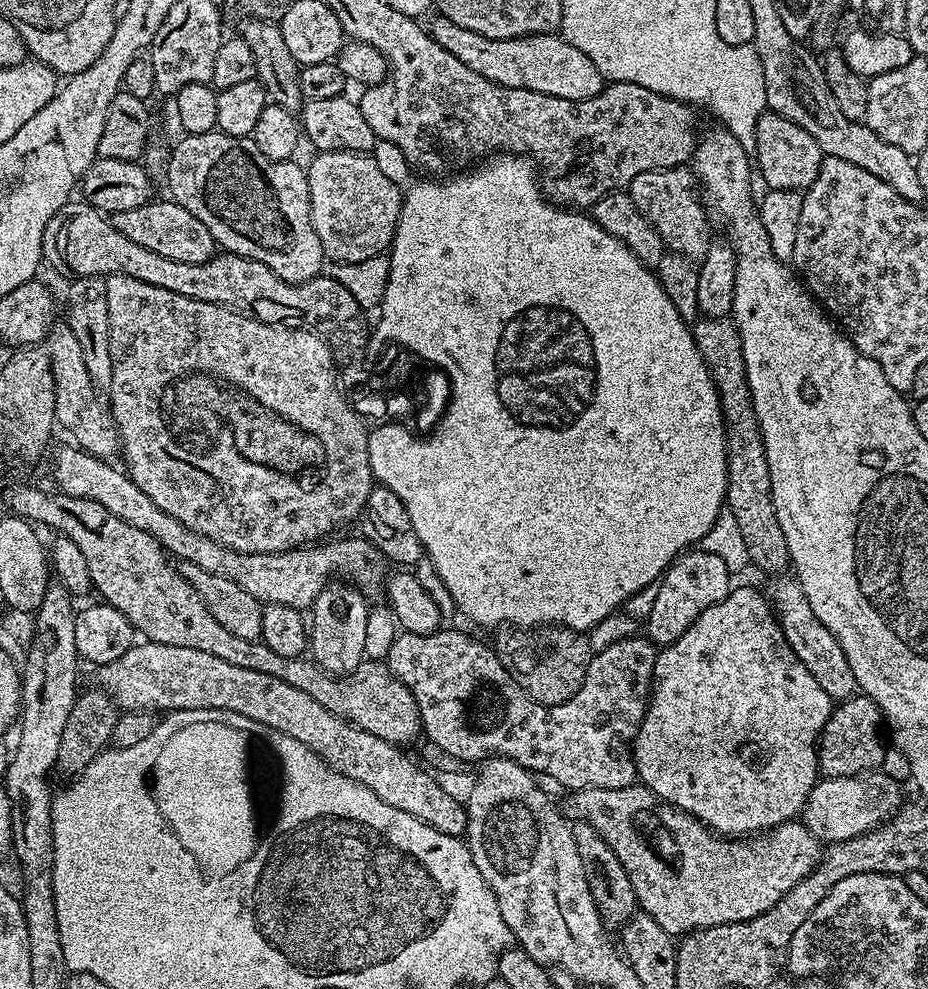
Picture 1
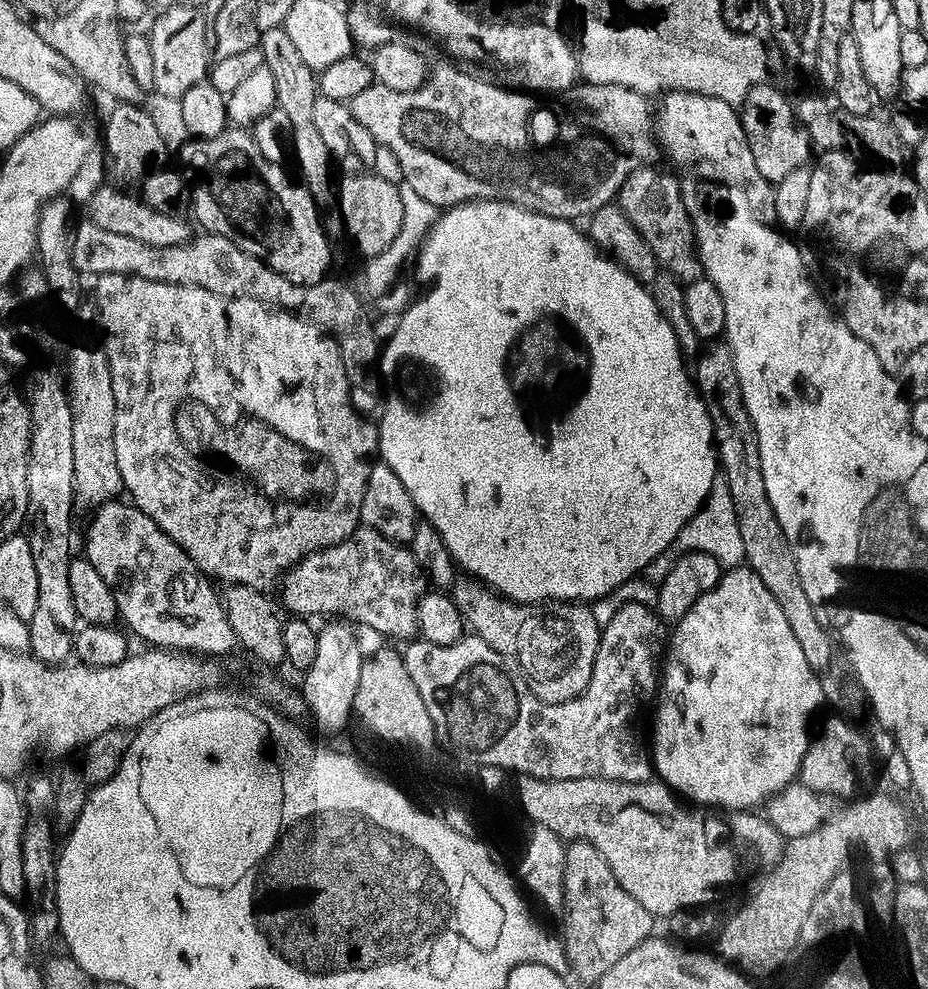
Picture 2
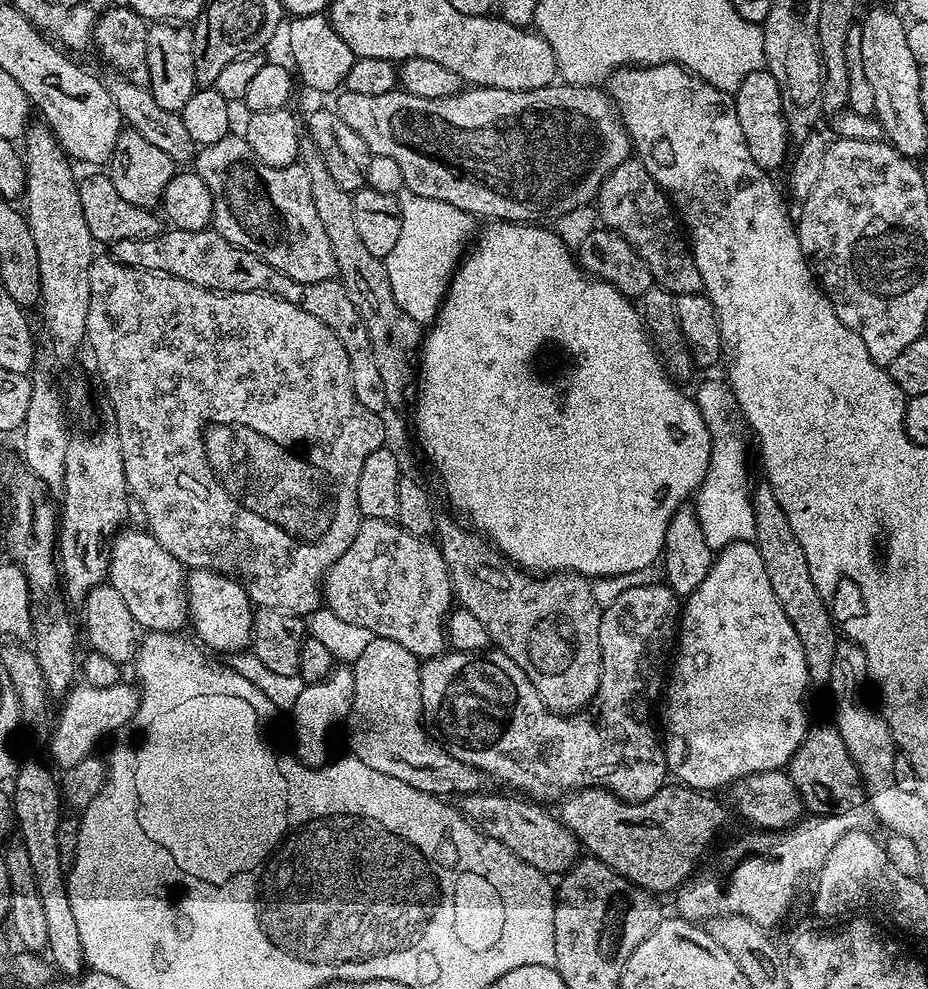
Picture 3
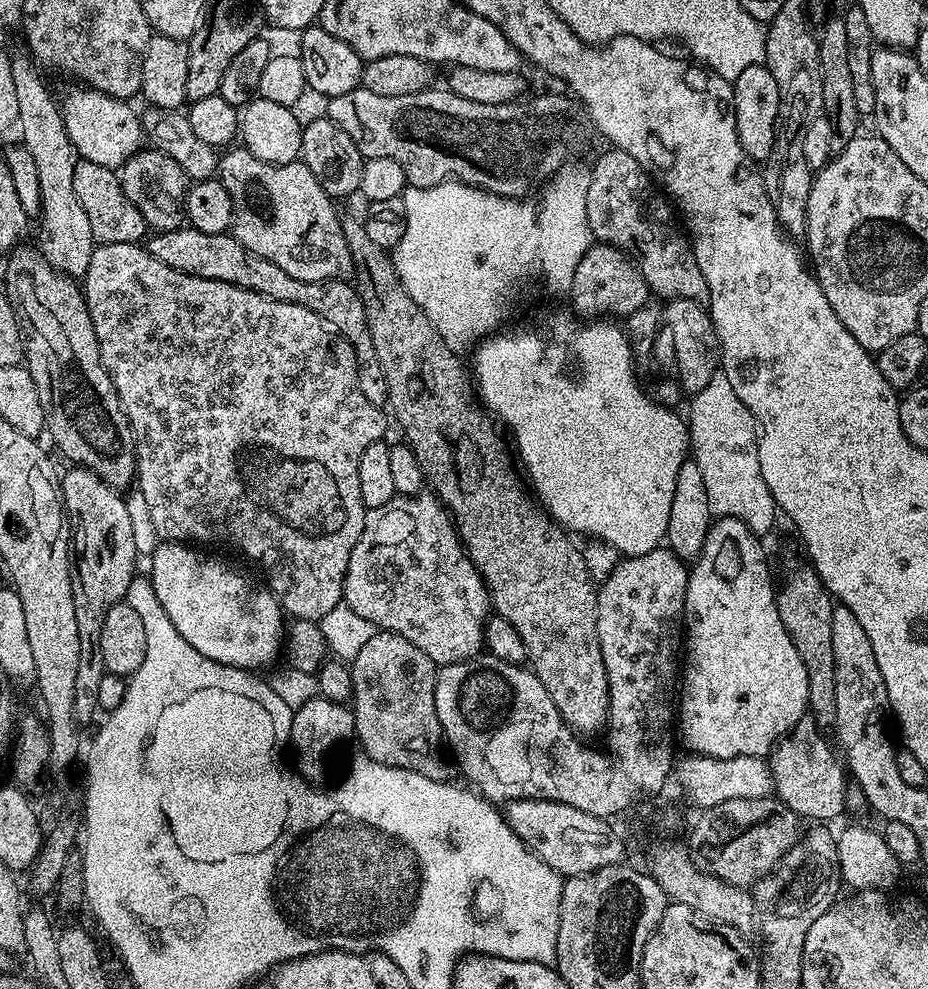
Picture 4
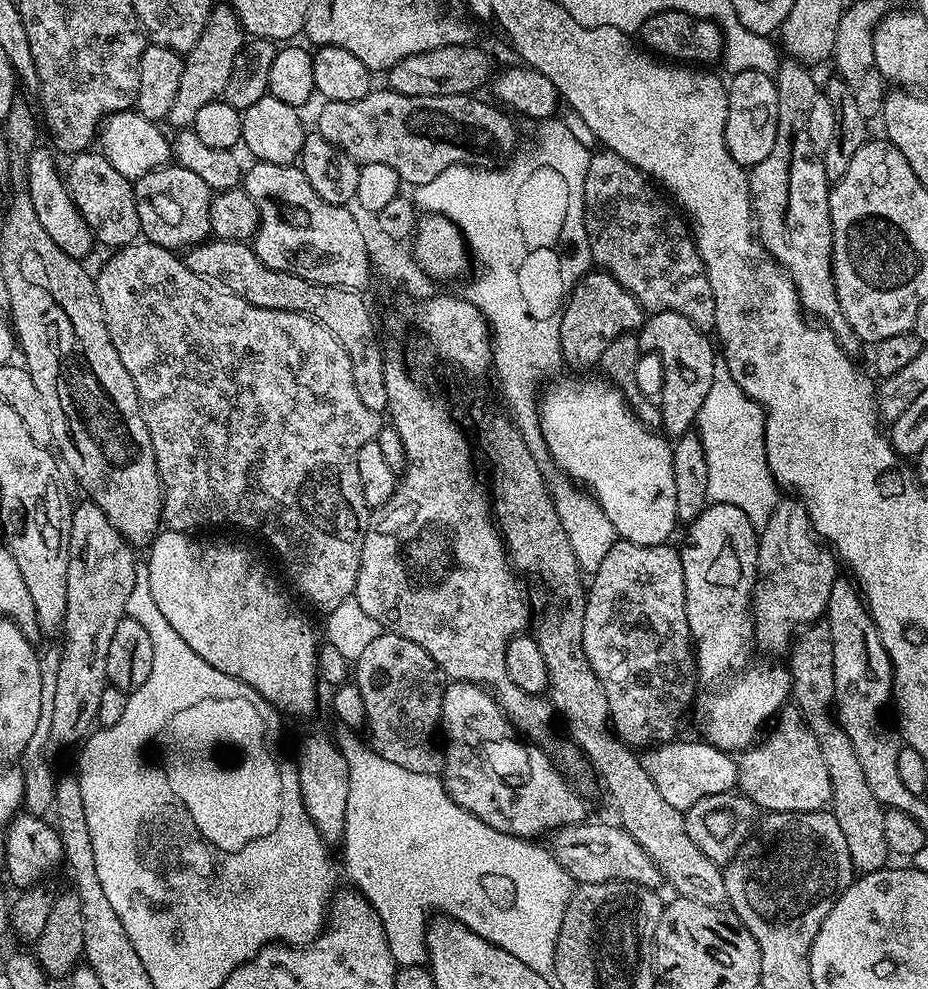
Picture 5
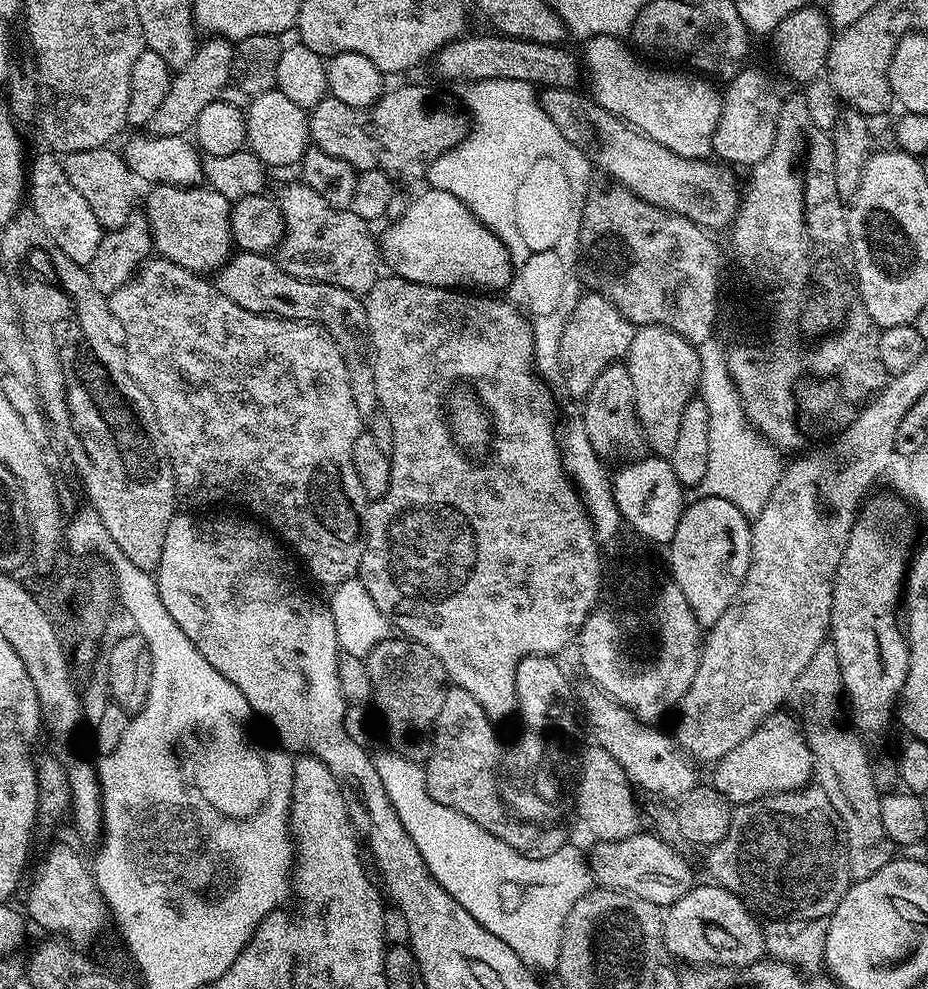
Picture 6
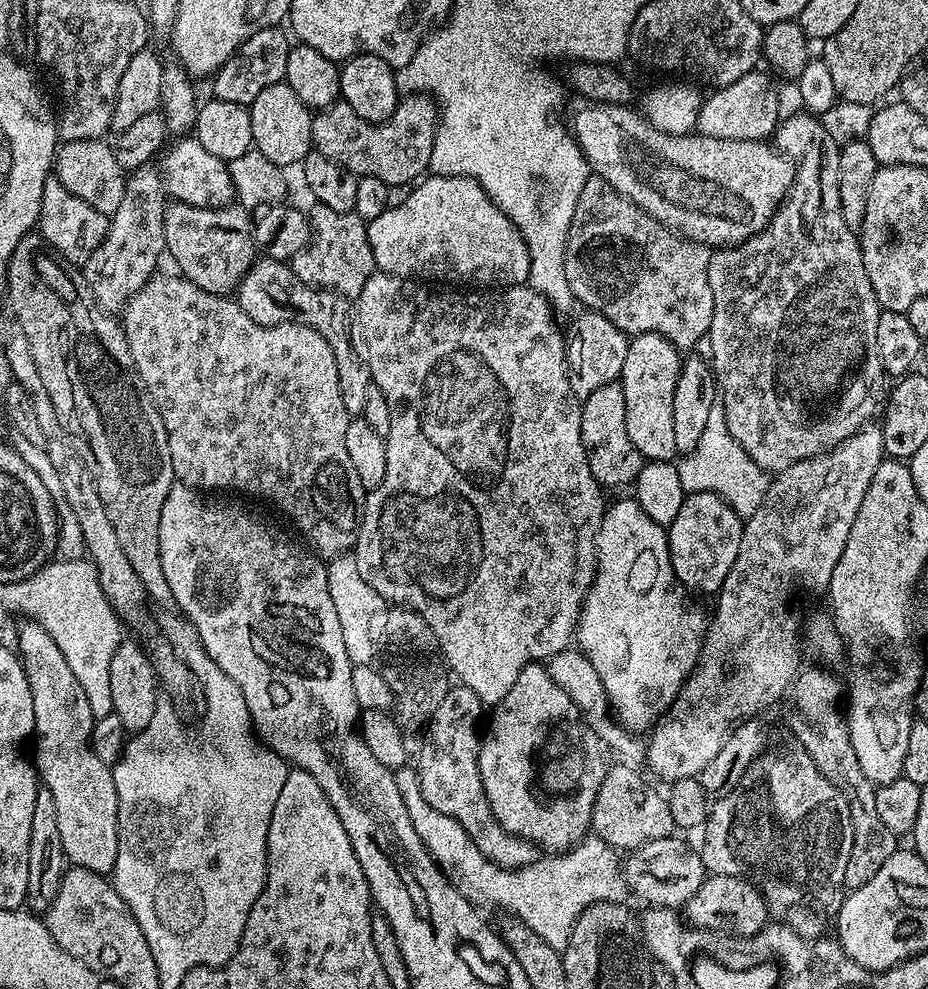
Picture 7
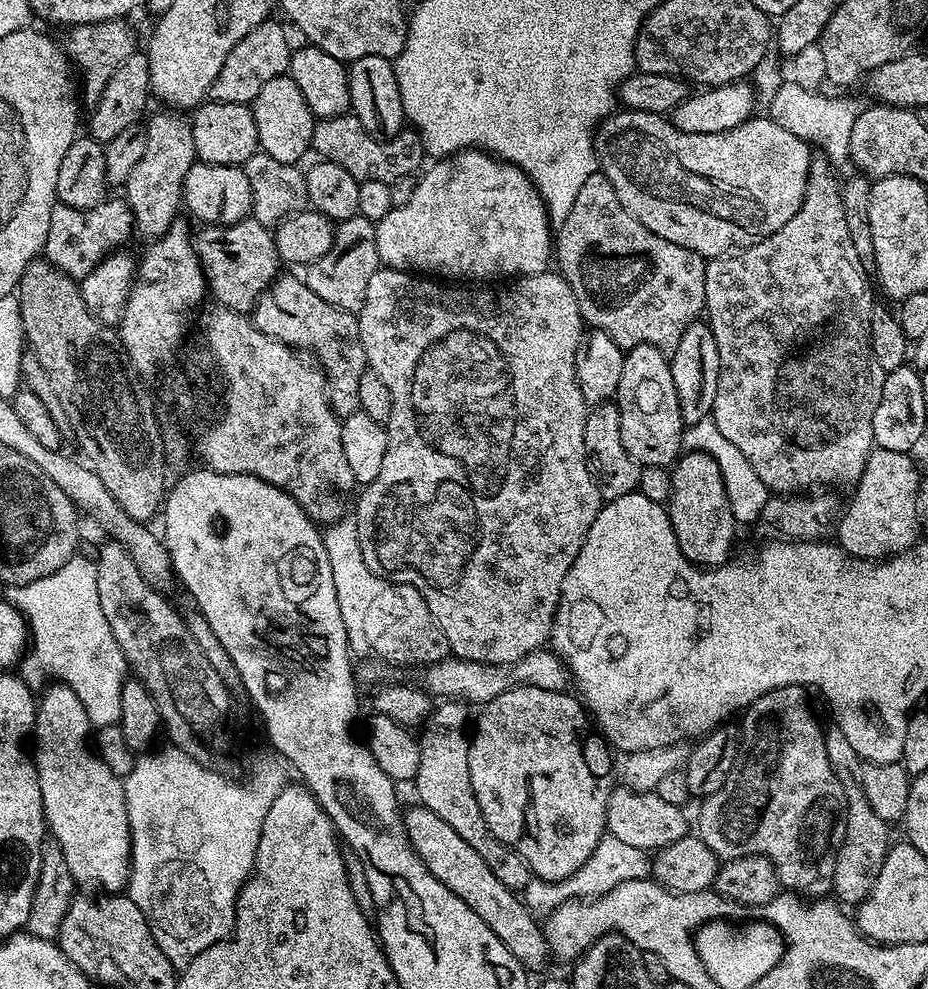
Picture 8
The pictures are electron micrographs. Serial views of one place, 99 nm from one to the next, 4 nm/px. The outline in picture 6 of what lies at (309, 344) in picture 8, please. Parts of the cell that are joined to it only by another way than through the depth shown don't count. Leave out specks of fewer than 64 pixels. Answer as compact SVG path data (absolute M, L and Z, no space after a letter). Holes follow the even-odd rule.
M237 251L229 256L227 262L215 273L214 283L222 294L226 294L226 298L230 298L230 302L238 302L242 310L279 316L281 320L306 320L321 324L334 338L346 362L350 394L354 396L354 406L358 406L361 417L371 417L377 411L374 370L366 351L368 327L361 297L333 284L294 278L286 274L286 270L282 270L271 255L263 252Z

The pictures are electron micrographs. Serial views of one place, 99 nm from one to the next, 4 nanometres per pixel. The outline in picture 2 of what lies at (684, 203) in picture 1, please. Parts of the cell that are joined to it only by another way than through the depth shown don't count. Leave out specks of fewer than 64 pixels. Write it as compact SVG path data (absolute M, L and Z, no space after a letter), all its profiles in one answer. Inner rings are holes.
M649 166L634 170L634 174L630 174L626 182L622 182L618 207L622 214L626 214L630 226L634 226L638 234L642 234L661 269L687 286L704 276L700 256L696 253L696 235L682 202L679 179L671 171L659 172L658 169L659 167Z

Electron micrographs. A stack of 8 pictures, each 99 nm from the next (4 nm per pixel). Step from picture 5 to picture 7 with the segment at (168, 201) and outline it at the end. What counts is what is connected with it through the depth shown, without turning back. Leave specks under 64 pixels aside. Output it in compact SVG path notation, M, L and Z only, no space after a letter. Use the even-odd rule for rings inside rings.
M179 202L169 203L164 211L165 249L176 263L175 271L210 294L228 296L235 293L240 279L258 259L256 239L252 237L253 219L253 213L239 202L225 208L195 208Z

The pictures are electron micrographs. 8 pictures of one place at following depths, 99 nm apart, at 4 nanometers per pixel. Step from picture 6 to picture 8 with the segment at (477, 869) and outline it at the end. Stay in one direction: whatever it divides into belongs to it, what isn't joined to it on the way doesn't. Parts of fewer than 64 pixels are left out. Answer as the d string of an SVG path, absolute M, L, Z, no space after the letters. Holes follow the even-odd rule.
M607 834L598 842L594 854L586 858L586 862L570 878L565 880L538 880L533 878L522 890L522 899L533 913L547 914L556 909L559 904L577 898L601 896L616 886L631 880L646 880L650 876L650 856L645 849L630 846L626 842Z

